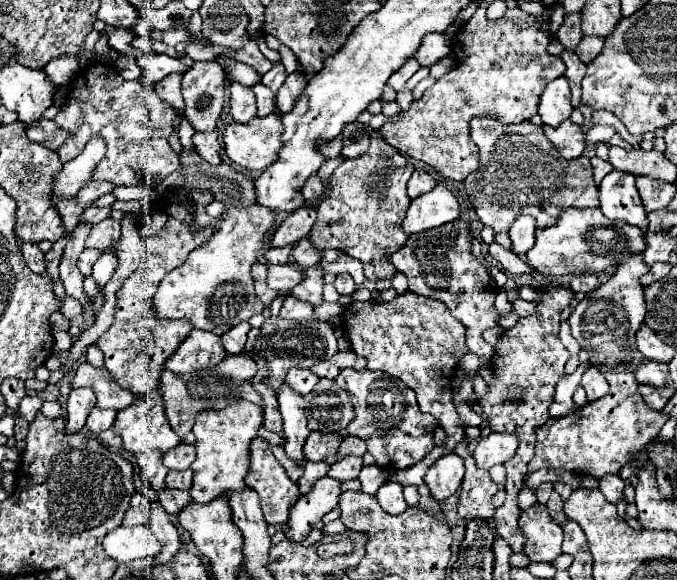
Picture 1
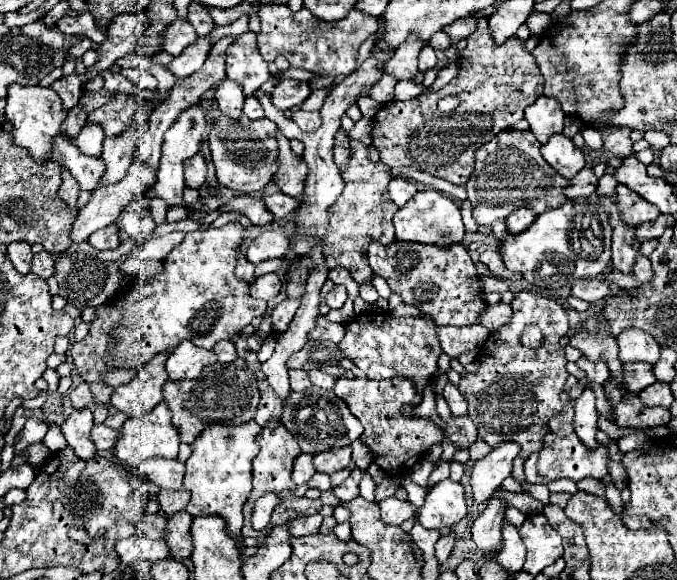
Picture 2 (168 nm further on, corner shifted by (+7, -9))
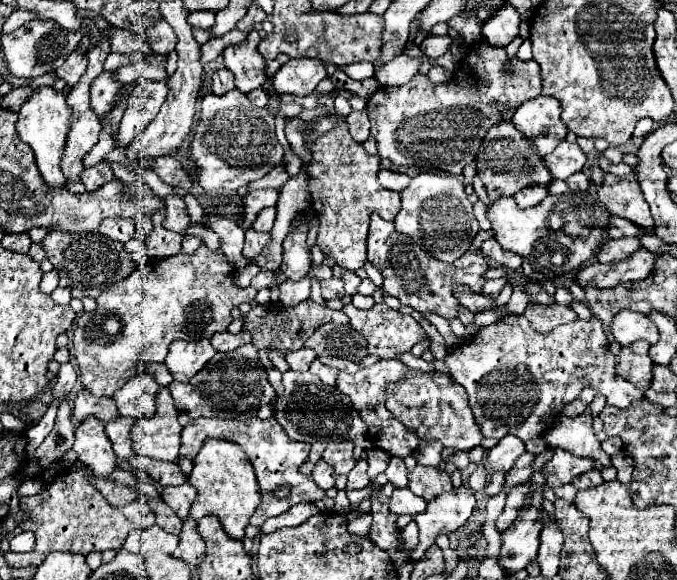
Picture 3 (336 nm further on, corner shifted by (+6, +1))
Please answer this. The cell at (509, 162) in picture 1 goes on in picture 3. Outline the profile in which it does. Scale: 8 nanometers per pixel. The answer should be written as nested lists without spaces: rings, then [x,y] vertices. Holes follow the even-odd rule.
[[[502,121],[490,127],[486,137],[482,139],[476,163],[478,163],[478,177],[484,181],[490,201],[496,201],[498,197],[504,197],[504,195],[510,197],[520,189],[524,189],[526,185],[534,185],[534,183],[546,185],[552,181],[544,165],[544,159],[534,157],[534,145],[530,145],[530,141],[526,141],[518,131],[514,131],[514,125],[510,121]]]

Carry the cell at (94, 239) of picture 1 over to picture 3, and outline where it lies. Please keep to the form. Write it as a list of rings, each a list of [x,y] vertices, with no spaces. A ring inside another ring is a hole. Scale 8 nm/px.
[[[106,219],[106,221],[102,221],[100,223],[100,227],[98,227],[98,231],[102,233],[102,235],[106,235],[106,237],[110,237],[110,239],[116,239],[116,241],[120,241],[120,243],[126,243],[126,241],[130,241],[132,239],[132,235],[134,235],[134,221],[132,219]]]

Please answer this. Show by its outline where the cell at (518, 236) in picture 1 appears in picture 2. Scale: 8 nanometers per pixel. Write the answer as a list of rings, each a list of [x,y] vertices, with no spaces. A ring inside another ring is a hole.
[[[519,209],[519,211],[513,211],[513,215],[509,215],[507,229],[509,229],[511,235],[519,235],[525,229],[529,229],[529,223],[533,223],[533,221],[535,221],[535,215],[531,211]]]

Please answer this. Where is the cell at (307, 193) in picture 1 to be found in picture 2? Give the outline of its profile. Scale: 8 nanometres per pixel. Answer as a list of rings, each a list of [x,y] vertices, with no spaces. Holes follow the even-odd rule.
[[[273,193],[273,195],[267,195],[265,201],[267,201],[267,207],[273,211],[275,219],[285,217],[287,213],[295,211],[295,209],[301,205],[299,197],[291,197],[291,195],[285,195],[285,193]]]

